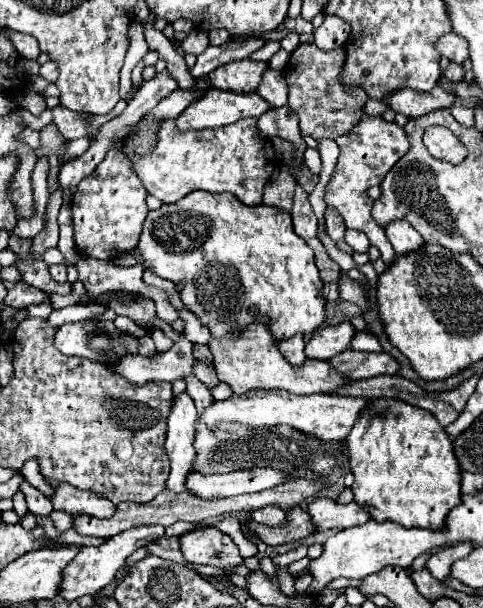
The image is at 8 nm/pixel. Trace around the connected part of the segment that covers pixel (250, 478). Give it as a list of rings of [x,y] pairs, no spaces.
[[[275,468],[237,470],[229,474],[199,474],[193,472],[187,478],[187,490],[201,498],[225,498],[247,492],[261,492],[285,482],[291,474]]]

